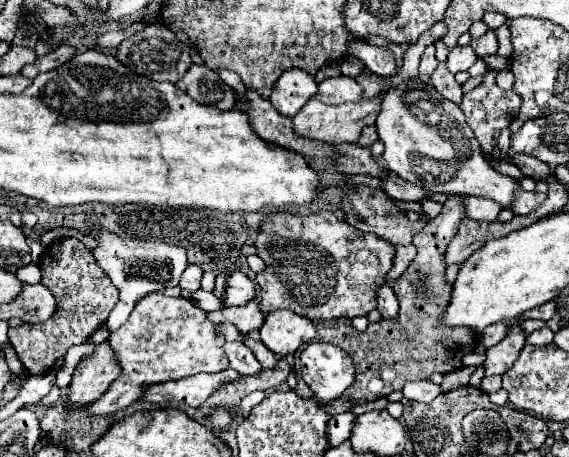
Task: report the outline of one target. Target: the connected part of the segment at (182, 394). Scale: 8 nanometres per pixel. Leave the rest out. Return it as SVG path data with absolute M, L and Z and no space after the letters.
M233 368L217 374L195 374L193 378L181 378L179 382L161 382L157 386L147 386L139 400L155 404L181 402L197 408L207 400L207 396L213 394L219 384L231 382L235 378L239 378L239 372L235 372Z

